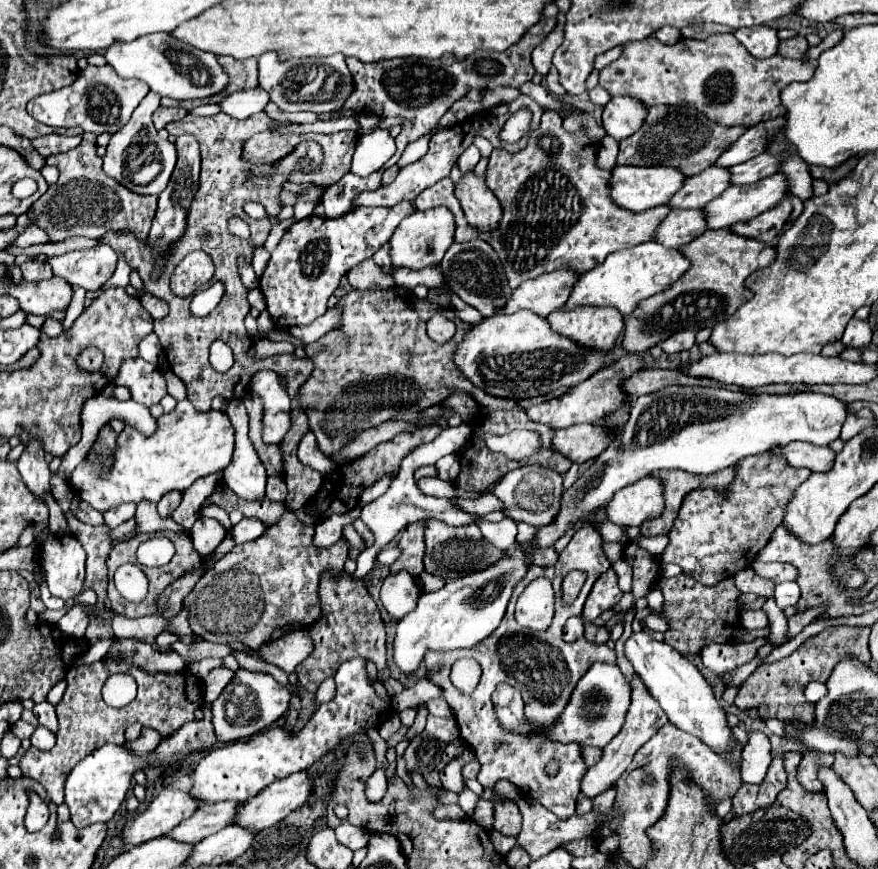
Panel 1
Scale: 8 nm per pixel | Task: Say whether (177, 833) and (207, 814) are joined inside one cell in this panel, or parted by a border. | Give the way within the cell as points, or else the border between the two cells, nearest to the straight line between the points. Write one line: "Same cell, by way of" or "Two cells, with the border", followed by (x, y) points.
Same cell, by way of (192, 825)

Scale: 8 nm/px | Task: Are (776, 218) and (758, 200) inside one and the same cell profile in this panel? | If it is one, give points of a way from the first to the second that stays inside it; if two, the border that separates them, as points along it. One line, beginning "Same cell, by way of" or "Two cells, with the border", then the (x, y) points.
Two cells, with the border (730, 228), (734, 223), (749, 221), (769, 211), (771, 208), (774, 209), (780, 201), (789, 197)

